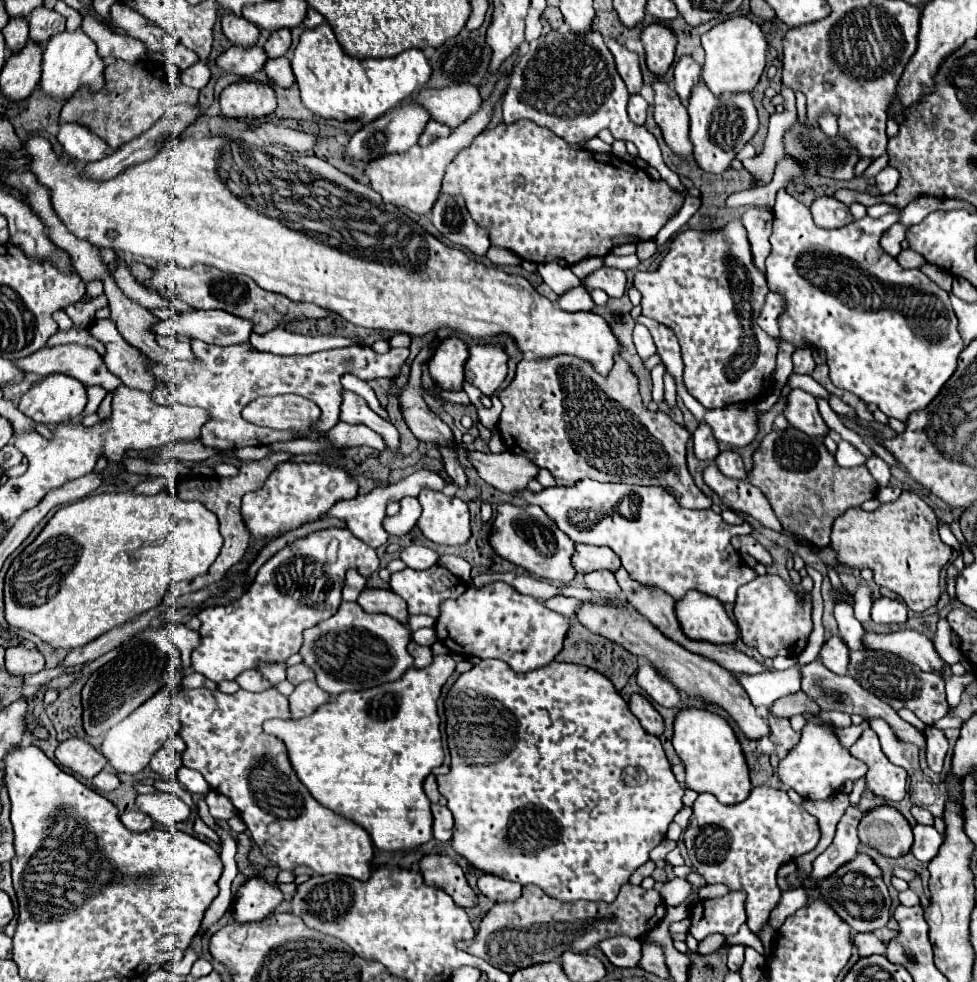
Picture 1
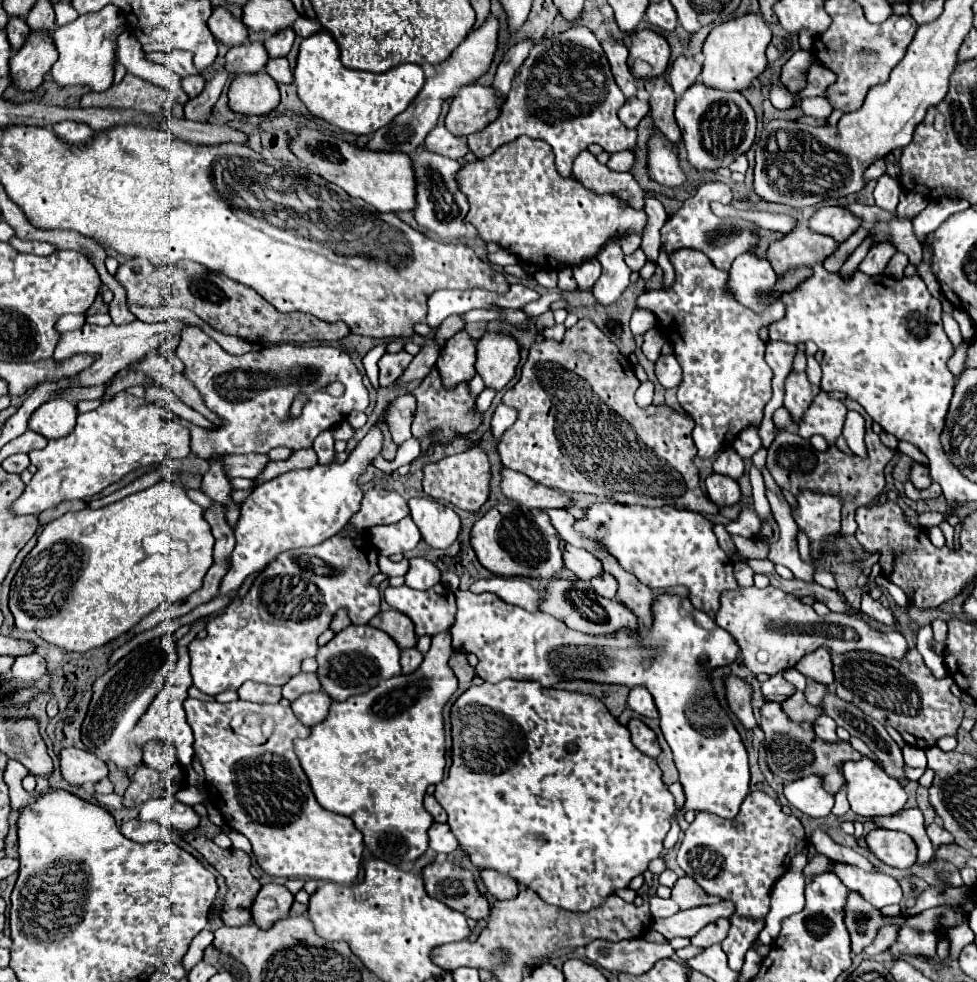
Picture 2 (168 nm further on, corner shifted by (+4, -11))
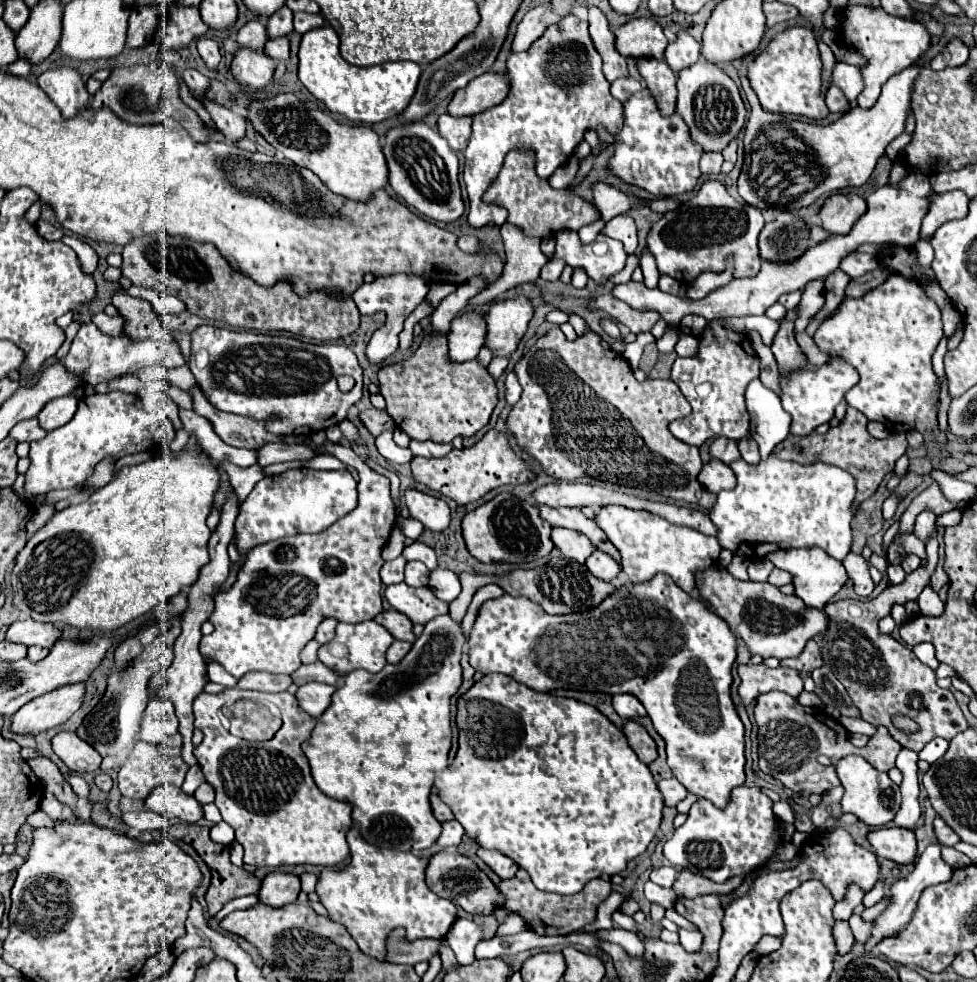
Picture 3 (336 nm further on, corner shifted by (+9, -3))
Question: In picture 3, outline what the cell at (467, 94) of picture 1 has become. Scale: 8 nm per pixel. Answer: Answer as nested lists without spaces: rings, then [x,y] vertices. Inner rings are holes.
[[[483,73],[475,77],[467,87],[457,89],[453,101],[449,103],[451,115],[477,115],[481,111],[487,111],[495,107],[497,103],[503,103],[509,95],[509,77],[505,73]]]

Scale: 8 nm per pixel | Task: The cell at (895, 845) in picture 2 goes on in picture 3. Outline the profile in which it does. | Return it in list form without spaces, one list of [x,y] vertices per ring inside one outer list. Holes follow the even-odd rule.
[[[881,827],[869,833],[869,843],[879,857],[891,859],[897,865],[909,865],[917,855],[915,833],[901,827]]]

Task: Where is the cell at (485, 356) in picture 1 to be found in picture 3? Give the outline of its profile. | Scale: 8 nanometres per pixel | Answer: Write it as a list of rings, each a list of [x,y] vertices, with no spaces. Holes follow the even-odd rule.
[[[513,297],[513,299],[503,299],[491,303],[487,311],[487,345],[491,347],[493,355],[509,355],[517,349],[517,343],[527,331],[527,323],[533,317],[533,305],[527,297]]]

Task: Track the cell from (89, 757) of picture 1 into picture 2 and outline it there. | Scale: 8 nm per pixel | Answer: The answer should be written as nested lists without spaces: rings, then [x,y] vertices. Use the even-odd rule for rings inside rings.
[[[76,747],[62,749],[60,771],[70,785],[86,785],[86,783],[94,785],[108,775],[108,767],[102,759]]]

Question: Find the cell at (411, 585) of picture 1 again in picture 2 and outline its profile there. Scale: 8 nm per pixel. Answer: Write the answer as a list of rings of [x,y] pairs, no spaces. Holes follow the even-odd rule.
[[[442,583],[426,591],[410,589],[406,585],[386,587],[384,599],[392,609],[414,621],[416,635],[436,635],[448,631],[454,623],[456,599],[454,593]]]

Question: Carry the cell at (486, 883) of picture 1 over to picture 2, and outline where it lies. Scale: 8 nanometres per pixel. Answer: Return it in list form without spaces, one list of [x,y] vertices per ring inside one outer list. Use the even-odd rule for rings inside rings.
[[[480,871],[480,877],[488,893],[498,901],[514,899],[518,895],[518,885],[514,883],[514,879],[506,875],[498,875],[498,871]]]

